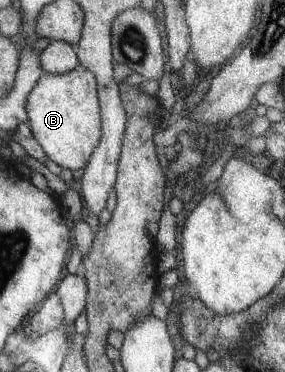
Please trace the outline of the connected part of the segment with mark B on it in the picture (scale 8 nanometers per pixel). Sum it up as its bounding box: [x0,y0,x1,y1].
[26,67,100,172]

